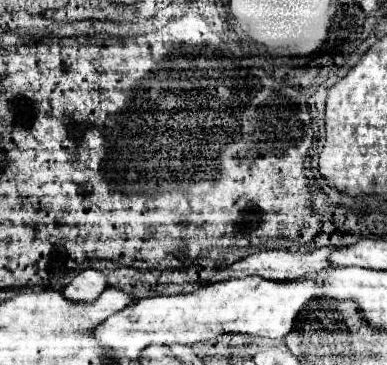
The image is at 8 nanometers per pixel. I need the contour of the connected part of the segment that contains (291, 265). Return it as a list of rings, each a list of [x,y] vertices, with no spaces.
[[[318,248],[314,252],[300,252],[300,250],[260,250],[260,252],[254,252],[250,256],[246,256],[244,260],[238,260],[236,264],[228,266],[228,268],[222,268],[222,270],[216,270],[214,272],[214,282],[216,280],[228,280],[228,278],[242,278],[242,276],[262,276],[262,278],[268,278],[268,280],[300,280],[304,278],[306,274],[310,278],[318,276],[318,272],[322,270],[330,270],[334,268],[328,260],[332,248]]]

